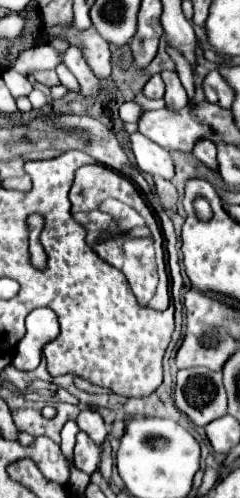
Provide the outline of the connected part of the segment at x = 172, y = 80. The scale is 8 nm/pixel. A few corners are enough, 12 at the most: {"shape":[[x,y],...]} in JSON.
{"shape":[[164,70],[166,108],[178,112],[188,104],[176,70]]}

